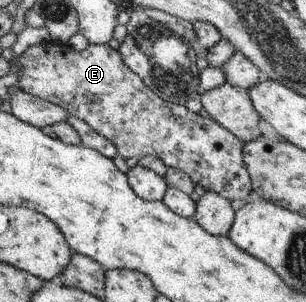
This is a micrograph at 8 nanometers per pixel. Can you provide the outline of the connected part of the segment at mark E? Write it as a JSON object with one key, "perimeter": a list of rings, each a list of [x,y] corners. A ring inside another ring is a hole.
{"perimeter":[[[42,42],[29,47],[21,56],[22,74],[16,85],[32,96],[43,98],[55,105],[64,107],[76,118],[86,121],[96,132],[110,139],[116,154],[127,159],[132,156],[156,156],[167,167],[185,172],[192,182],[199,184],[205,191],[224,196],[230,202],[247,201],[252,198],[251,178],[243,164],[243,142],[227,131],[212,118],[203,118],[199,113],[190,111],[185,105],[170,104],[150,90],[142,79],[126,66],[120,52],[103,45],[88,45],[77,52],[66,44]]]}

